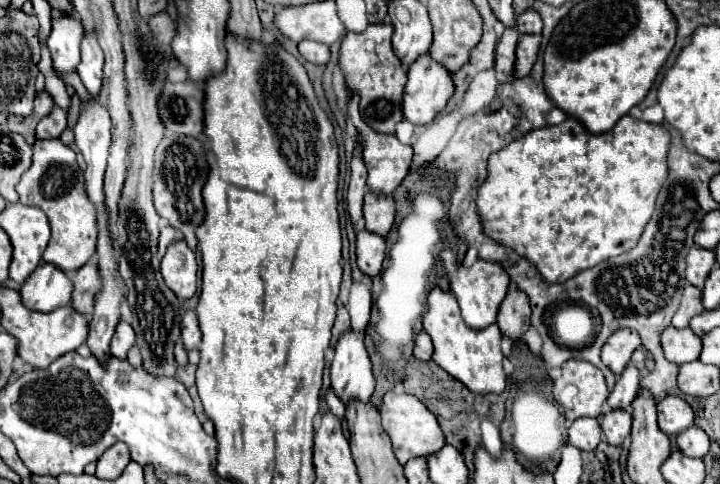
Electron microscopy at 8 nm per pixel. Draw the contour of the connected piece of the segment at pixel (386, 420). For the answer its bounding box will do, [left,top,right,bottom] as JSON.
[382,391,444,465]

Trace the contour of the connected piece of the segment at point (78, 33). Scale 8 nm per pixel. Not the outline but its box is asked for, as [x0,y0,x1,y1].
[48,15,84,75]

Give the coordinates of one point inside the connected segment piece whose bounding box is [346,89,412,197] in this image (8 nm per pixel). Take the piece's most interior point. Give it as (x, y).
(387, 160)

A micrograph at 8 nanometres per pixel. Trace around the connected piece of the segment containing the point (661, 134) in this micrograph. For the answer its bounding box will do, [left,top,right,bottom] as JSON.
[476,115,670,283]

